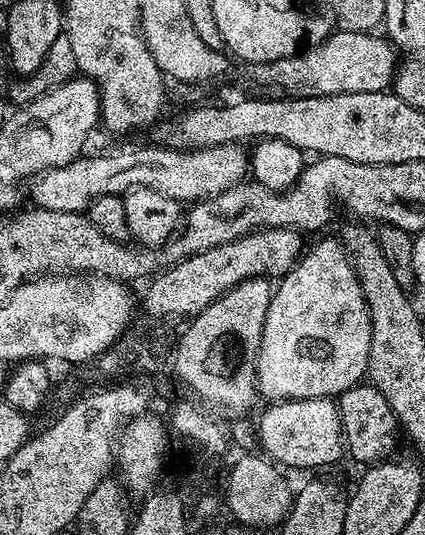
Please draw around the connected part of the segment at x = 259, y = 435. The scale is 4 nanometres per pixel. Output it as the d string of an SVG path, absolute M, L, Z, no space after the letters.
M311 398L310 400L282 400L280 402L273 402L268 405L269 409L261 416L261 421L256 421L255 424L255 436L262 444L265 449L263 449L264 455L268 459L276 462L278 465L284 466L286 469L289 468L325 468L328 464L333 464L336 462L340 456L343 456L343 439L341 433L341 422L340 422L340 410L338 405L334 403L332 399L329 398Z

